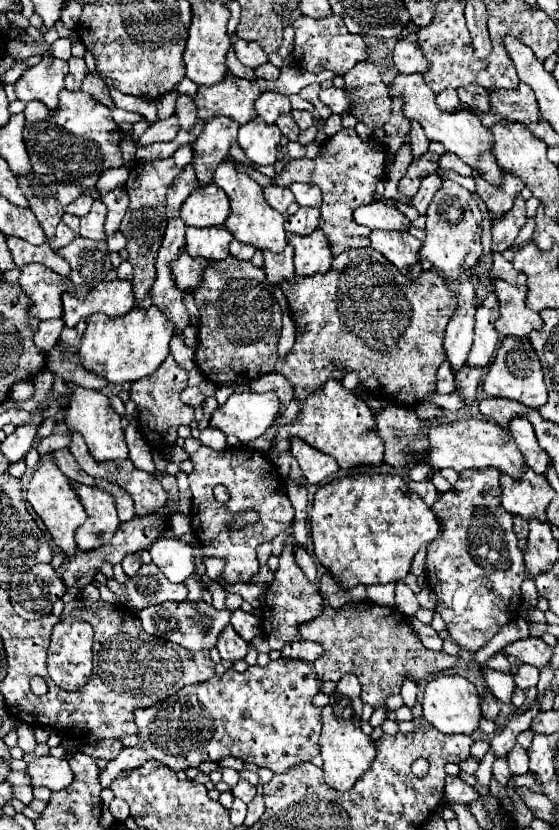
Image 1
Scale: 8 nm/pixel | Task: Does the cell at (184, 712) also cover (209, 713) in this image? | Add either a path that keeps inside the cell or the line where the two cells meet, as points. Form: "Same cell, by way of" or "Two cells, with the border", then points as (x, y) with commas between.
Same cell, by way of (196, 714)

